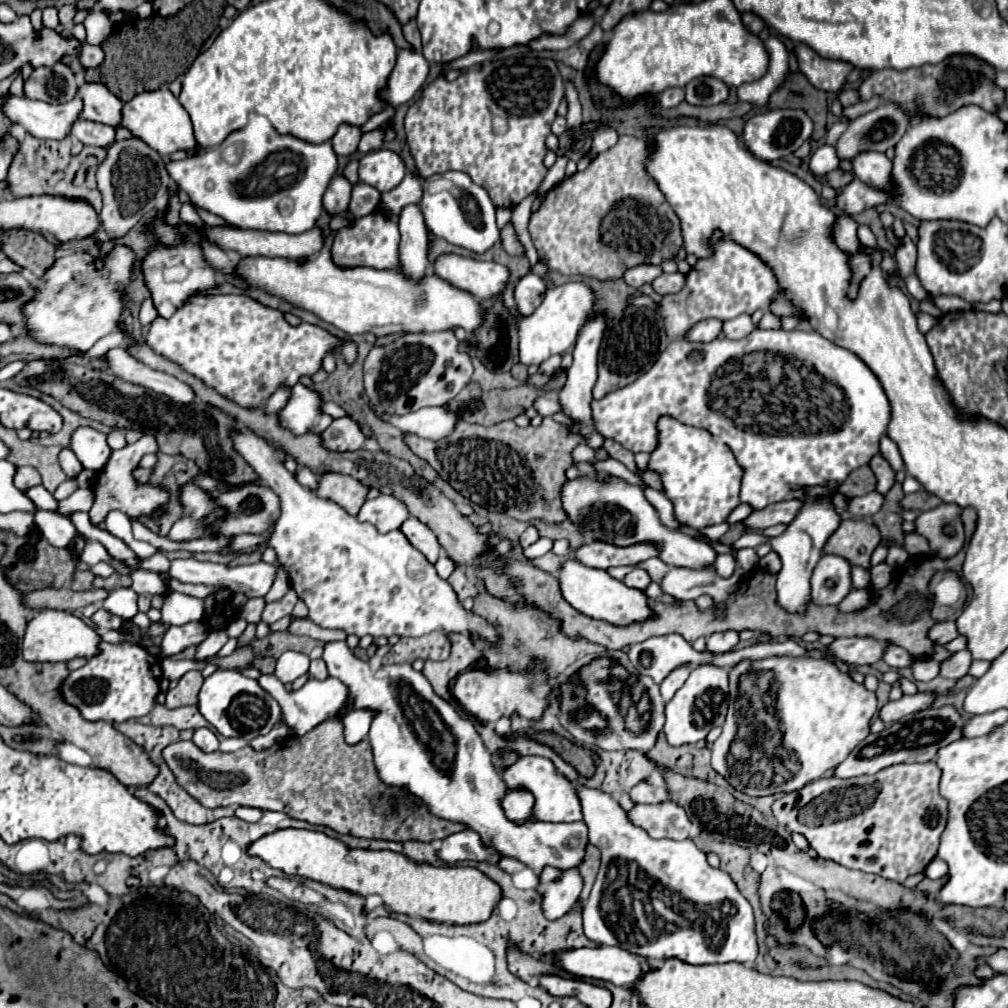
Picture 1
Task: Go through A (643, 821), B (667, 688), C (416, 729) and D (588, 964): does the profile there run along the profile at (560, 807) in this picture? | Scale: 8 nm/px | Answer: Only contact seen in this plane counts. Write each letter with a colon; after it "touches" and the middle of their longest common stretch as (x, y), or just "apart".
A: apart
B: apart
C: touches (558, 822)
D: apart

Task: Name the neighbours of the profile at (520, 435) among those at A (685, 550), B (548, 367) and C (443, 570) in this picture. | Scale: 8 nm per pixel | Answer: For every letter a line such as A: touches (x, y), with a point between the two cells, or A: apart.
A: touches (560, 500)
B: apart
C: apart

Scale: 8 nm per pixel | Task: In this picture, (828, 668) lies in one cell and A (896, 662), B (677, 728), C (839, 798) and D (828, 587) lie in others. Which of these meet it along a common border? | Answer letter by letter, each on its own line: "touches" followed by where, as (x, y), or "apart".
A: apart
B: touches (729, 697)
C: touches (808, 783)
D: apart

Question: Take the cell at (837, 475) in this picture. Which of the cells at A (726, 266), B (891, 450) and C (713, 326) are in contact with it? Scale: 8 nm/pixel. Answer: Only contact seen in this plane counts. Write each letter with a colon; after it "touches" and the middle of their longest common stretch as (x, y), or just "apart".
A: touches (677, 339)
B: touches (879, 443)
C: touches (702, 341)

